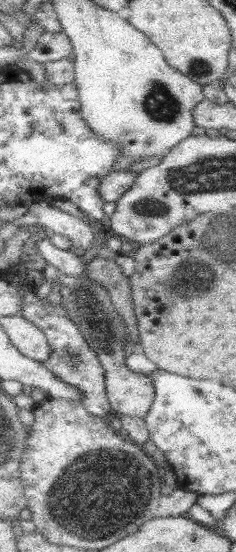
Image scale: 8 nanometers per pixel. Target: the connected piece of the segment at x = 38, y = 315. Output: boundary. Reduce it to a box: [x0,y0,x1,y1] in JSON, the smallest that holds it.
[21,284,111,417]

